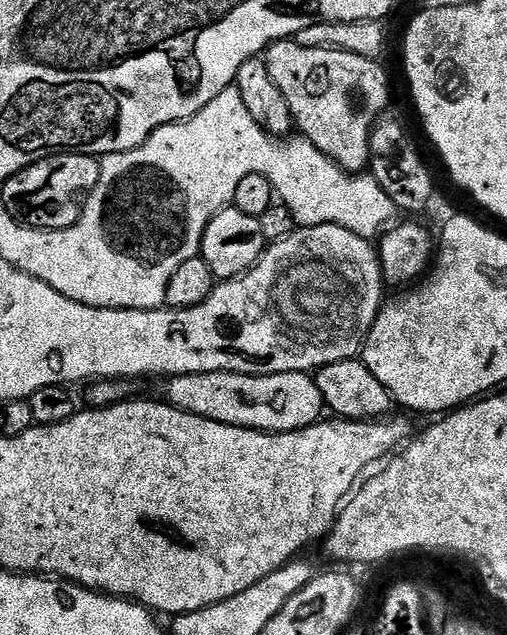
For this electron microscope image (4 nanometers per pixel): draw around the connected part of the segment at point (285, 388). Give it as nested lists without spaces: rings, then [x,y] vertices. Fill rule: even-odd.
[[[312,373],[282,374],[178,374],[165,386],[164,401],[185,414],[203,416],[228,426],[263,430],[266,434],[286,434],[306,430],[322,421],[327,407]]]

